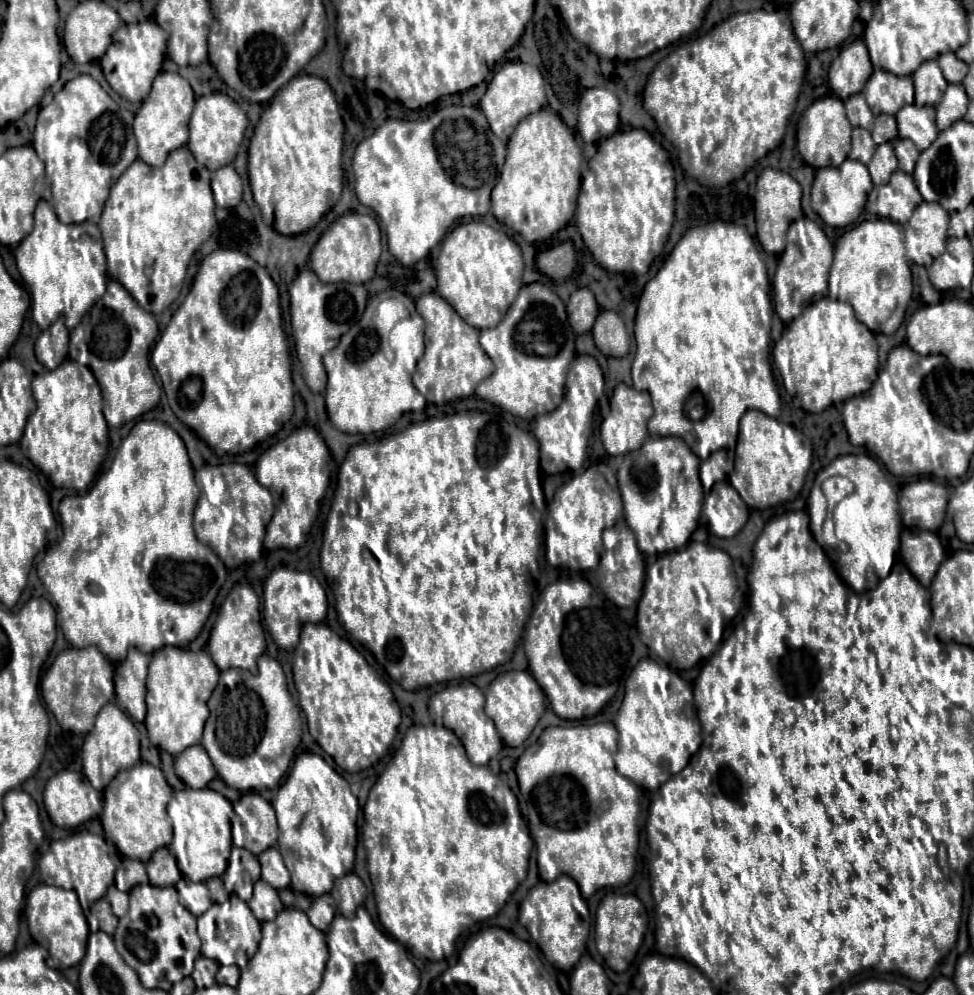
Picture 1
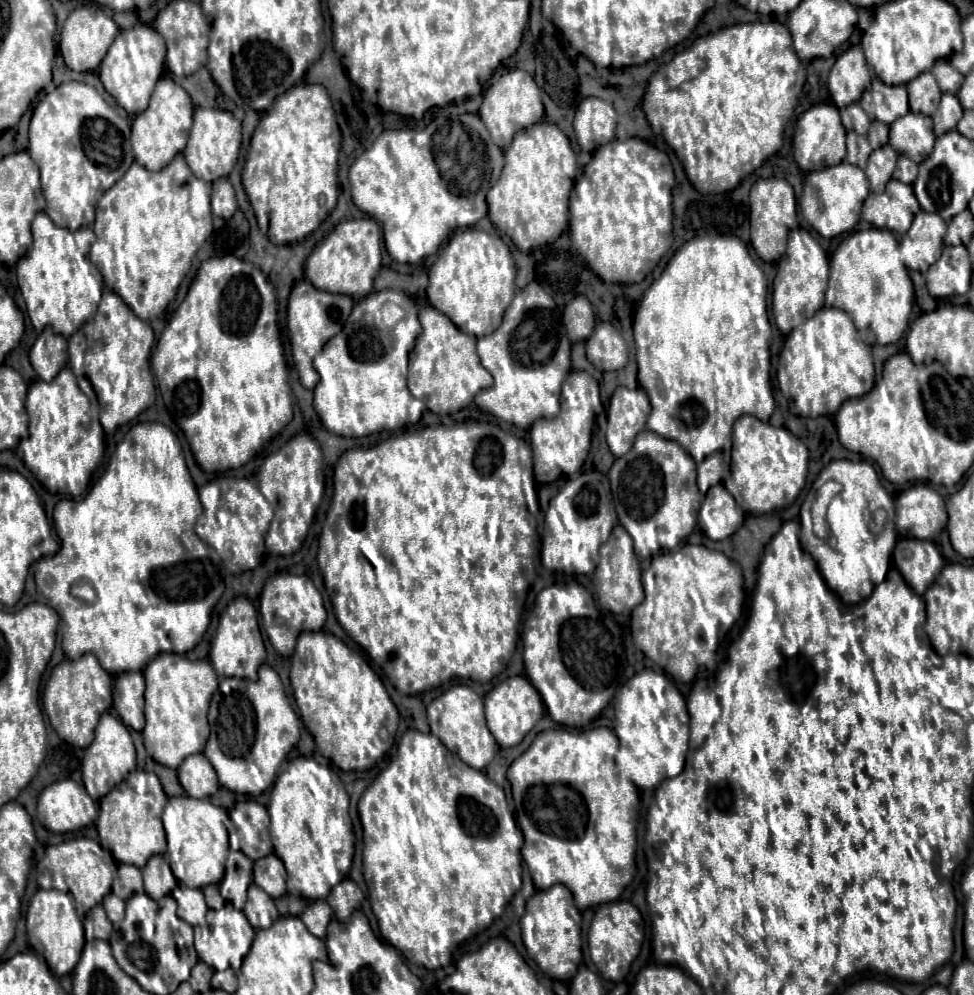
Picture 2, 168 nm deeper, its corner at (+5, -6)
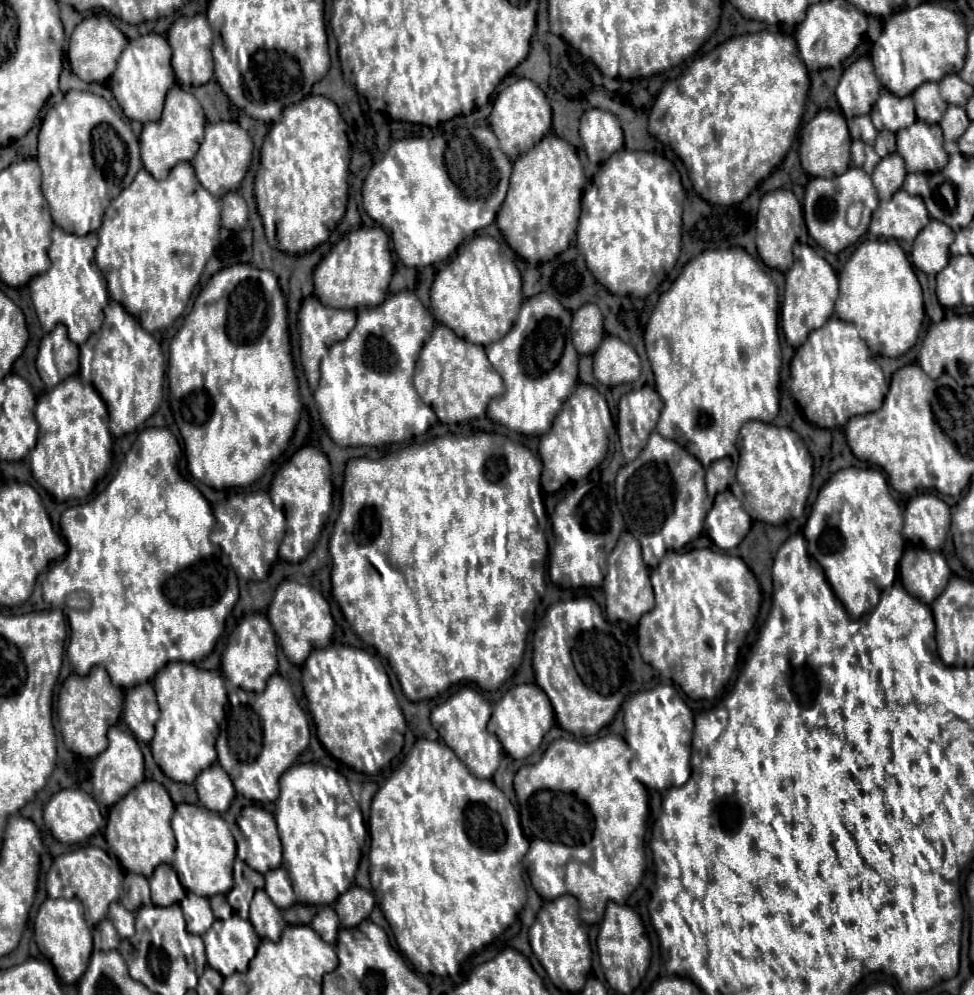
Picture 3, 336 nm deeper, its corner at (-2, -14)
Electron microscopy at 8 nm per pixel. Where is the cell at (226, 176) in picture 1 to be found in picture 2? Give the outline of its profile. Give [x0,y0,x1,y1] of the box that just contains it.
[211,177,237,219]

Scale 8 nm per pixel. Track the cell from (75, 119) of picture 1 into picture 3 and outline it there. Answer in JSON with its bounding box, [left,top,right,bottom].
[36,91,142,235]

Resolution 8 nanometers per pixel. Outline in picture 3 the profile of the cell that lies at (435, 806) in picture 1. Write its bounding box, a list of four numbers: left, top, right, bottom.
[367,739,528,976]

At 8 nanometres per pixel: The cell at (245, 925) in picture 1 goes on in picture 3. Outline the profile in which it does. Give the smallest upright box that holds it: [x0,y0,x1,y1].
[202,913,260,977]

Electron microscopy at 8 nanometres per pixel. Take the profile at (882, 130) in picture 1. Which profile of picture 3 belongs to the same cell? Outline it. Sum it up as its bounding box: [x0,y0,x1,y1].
[874,131,896,158]

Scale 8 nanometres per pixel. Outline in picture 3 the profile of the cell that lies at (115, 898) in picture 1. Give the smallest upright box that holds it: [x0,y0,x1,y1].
[108,903,134,939]

